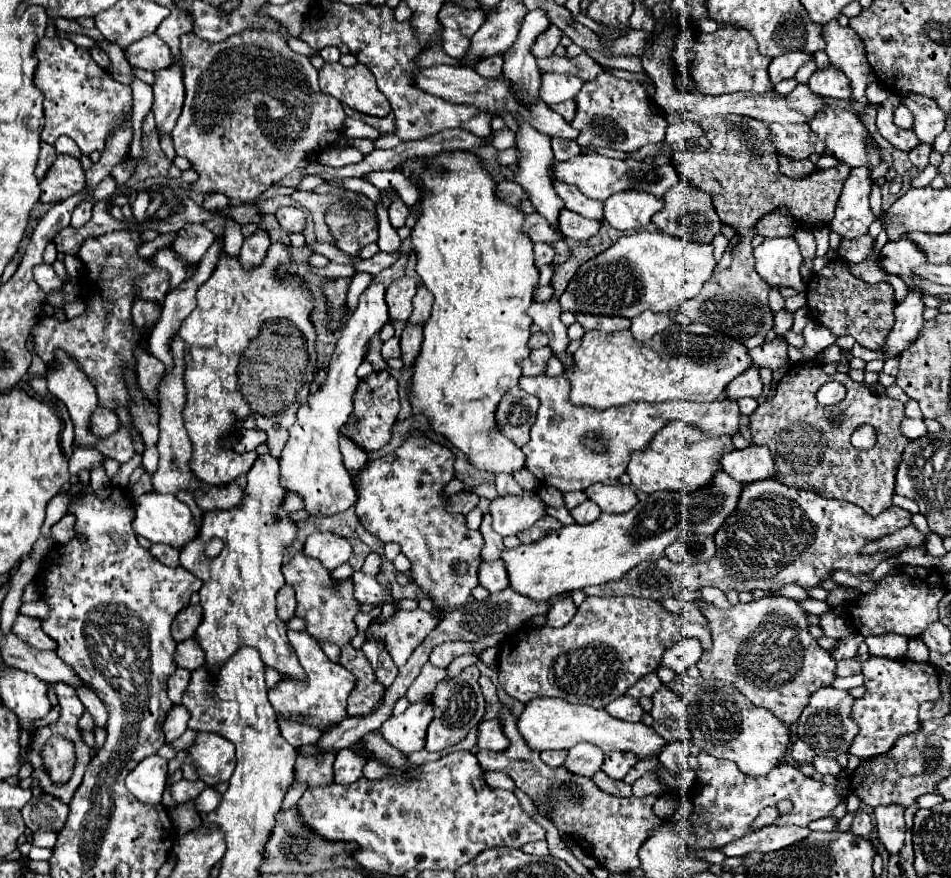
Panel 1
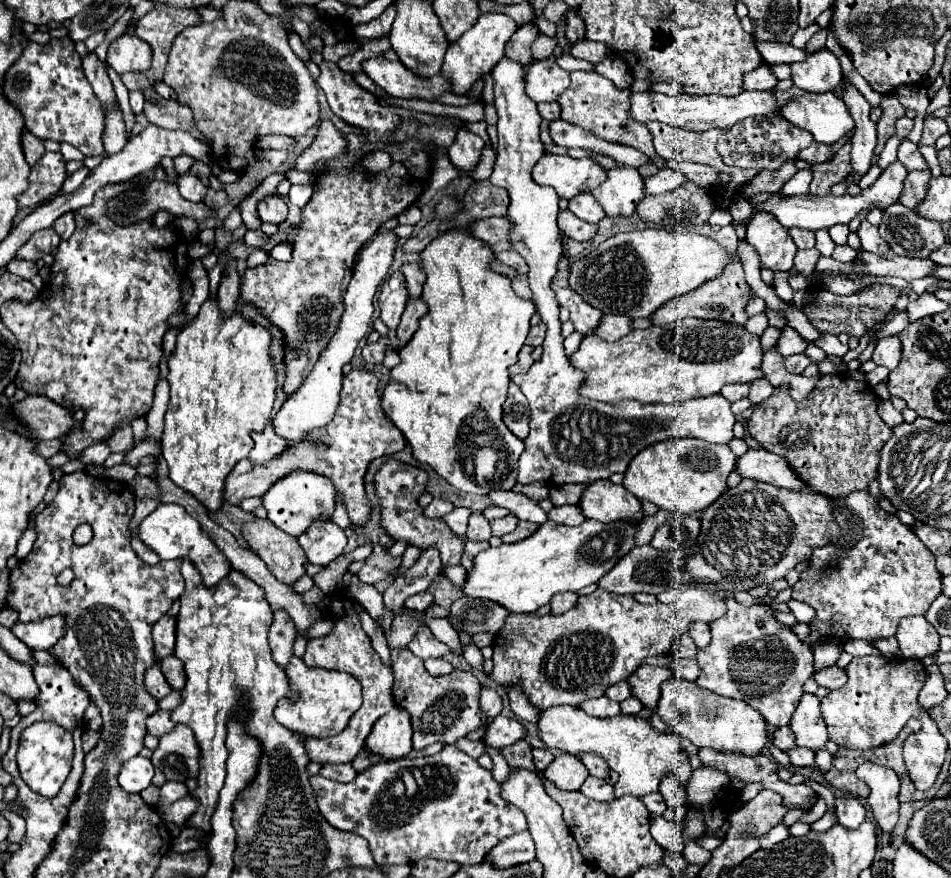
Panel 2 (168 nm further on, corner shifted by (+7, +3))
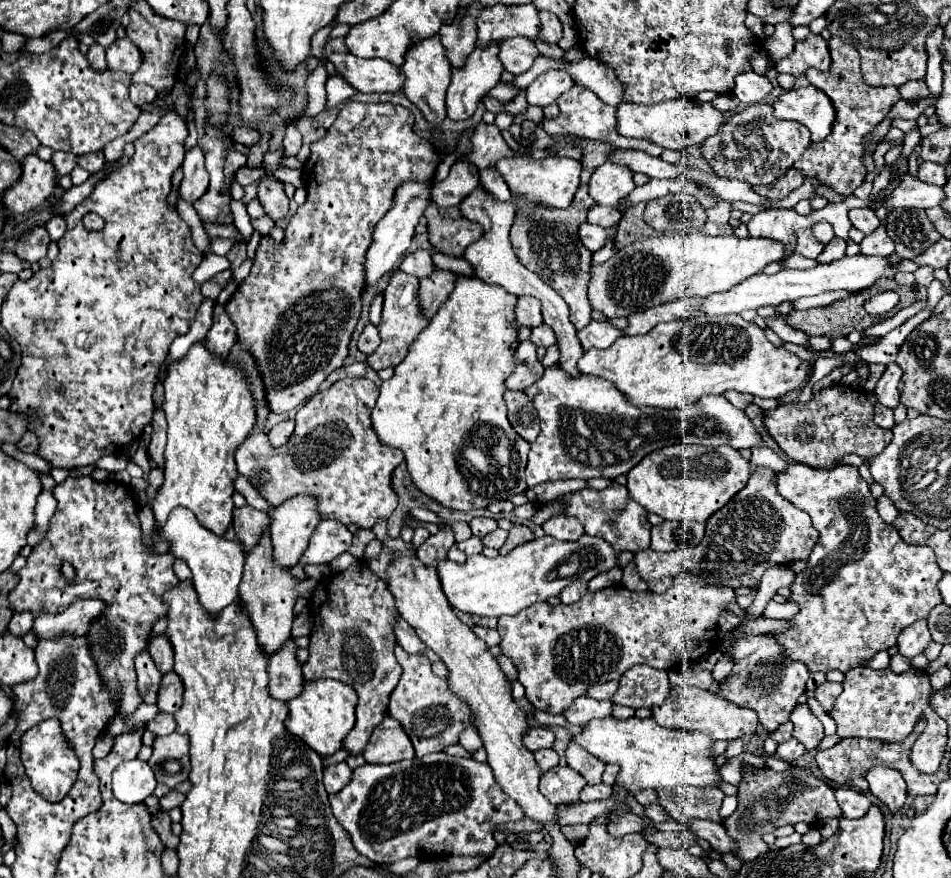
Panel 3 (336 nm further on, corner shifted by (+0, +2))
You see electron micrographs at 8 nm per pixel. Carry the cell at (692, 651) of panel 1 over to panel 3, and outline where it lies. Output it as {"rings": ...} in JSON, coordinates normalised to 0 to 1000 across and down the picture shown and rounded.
{"rings":[[[669,757],[652,771],[648,794],[641,794],[644,803],[656,805],[688,805],[698,801],[705,787],[702,767],[694,762],[686,762],[681,757]]]}

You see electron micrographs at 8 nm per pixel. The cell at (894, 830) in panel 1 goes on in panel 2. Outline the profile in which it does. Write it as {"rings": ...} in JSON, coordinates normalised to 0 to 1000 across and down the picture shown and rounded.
{"rings":[[[916,868],[905,870],[901,875],[901,884],[916,897],[912,913],[918,923],[924,943],[935,950],[945,932],[945,884],[937,875],[920,872]]]}

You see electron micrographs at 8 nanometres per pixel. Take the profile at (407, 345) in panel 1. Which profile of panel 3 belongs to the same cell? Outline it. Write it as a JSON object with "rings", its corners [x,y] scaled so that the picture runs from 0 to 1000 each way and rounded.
{"rings":[[[456,306],[454,313],[442,318],[442,347],[450,361],[454,361],[463,352],[463,347],[471,341],[471,336],[477,329],[479,315],[482,313],[477,309]]]}

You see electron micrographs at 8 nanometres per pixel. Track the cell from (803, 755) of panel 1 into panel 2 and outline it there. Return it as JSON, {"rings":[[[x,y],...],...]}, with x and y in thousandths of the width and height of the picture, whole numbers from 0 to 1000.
{"rings":[[[830,827],[817,829],[815,836],[813,836],[813,847],[815,847],[817,852],[821,852],[823,856],[828,856],[830,852],[834,852],[834,850],[836,850],[836,843],[834,843],[832,829],[830,829]]]}

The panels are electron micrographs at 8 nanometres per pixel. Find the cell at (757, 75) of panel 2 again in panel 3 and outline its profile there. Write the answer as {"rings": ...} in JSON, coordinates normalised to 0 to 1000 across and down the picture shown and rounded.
{"rings":[[[787,81],[787,83],[780,83],[778,88],[774,88],[772,108],[780,117],[791,120],[791,117],[799,117],[810,106],[810,101],[812,101],[812,97],[803,85]]]}

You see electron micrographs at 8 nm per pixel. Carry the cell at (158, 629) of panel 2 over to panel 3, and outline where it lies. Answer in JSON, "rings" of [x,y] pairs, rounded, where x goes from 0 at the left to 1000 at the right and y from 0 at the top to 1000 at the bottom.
{"rings":[[[175,723],[170,726],[162,726],[156,735],[156,744],[160,748],[160,753],[164,755],[164,760],[168,762],[168,767],[179,767],[183,760],[183,748],[181,748],[181,735],[179,730],[175,730]]]}

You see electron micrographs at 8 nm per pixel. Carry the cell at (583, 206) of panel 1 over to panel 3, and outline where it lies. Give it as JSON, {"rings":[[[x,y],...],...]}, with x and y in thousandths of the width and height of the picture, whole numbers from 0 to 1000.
{"rings":[[[625,233],[618,240],[618,252],[625,254],[625,256],[631,256],[631,259],[646,259],[646,256],[652,254],[652,249],[654,249],[654,243],[648,236]]]}

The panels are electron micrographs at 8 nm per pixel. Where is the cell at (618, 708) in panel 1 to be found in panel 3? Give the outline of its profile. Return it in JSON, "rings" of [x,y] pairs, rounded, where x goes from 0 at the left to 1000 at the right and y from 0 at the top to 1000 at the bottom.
{"rings":[[[608,794],[601,798],[601,803],[591,812],[599,826],[614,828],[623,819],[635,819],[641,817],[644,812],[644,801],[641,798],[627,798],[620,794]]]}

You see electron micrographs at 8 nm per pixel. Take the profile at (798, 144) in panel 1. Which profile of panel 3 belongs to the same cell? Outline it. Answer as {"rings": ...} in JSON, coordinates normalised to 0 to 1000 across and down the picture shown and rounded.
{"rings":[[[795,117],[770,131],[757,151],[736,165],[736,174],[744,186],[744,195],[755,202],[787,206],[789,211],[810,211],[843,179],[850,165],[852,149],[845,142],[816,136],[808,117]]]}

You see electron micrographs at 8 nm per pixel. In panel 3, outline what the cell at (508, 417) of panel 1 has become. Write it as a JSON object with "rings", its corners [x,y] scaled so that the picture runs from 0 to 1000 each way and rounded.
{"rings":[[[532,445],[530,457],[534,464],[534,479],[540,491],[549,500],[562,502],[562,498],[568,493],[568,479],[559,457],[549,445]]]}

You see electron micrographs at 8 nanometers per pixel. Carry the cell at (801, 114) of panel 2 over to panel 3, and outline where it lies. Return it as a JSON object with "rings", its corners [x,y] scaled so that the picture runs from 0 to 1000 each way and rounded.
{"rings":[[[854,97],[822,106],[814,113],[812,124],[818,136],[839,138],[848,142],[854,151],[854,161],[869,158],[879,133],[875,115],[871,115],[871,110]]]}

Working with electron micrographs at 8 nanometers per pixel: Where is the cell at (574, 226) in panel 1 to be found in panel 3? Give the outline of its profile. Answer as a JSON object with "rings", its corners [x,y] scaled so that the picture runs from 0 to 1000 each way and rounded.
{"rings":[[[612,254],[612,256],[610,256],[612,279],[614,279],[620,288],[633,284],[639,274],[646,274],[646,270],[648,270],[648,263],[646,263],[646,261],[627,259],[627,256],[623,256],[623,254]]]}

